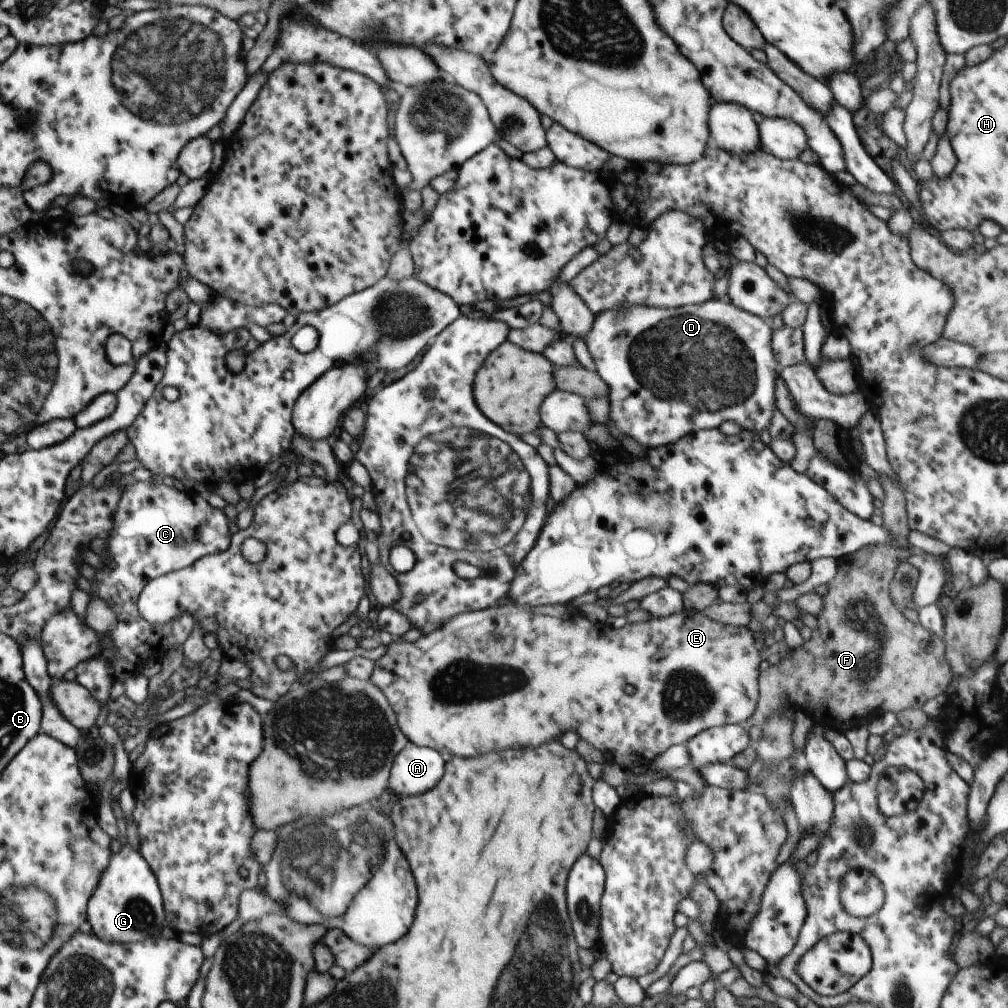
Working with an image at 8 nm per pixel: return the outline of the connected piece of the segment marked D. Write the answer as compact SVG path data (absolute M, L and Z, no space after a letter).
M727 298L708 300L703 304L687 305L680 308L655 308L647 305L621 305L619 308L612 308L600 312L592 320L592 330L584 338L588 351L596 366L594 372L604 380L608 386L608 397L610 404L610 422L607 428L610 435L621 441L624 436L638 440L646 448L656 448L664 444L672 444L680 440L684 434L696 432L696 430L716 429L726 421L737 423L742 431L761 434L765 429L770 428L774 411L776 410L776 378L779 377L781 369L779 362L775 360L775 353L772 350L772 329L764 320L750 312L734 307Z

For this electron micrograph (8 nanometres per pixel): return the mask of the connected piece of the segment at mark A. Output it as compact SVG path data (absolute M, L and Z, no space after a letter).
M413 743L406 744L392 760L387 787L398 798L423 794L440 783L446 764L436 750Z

